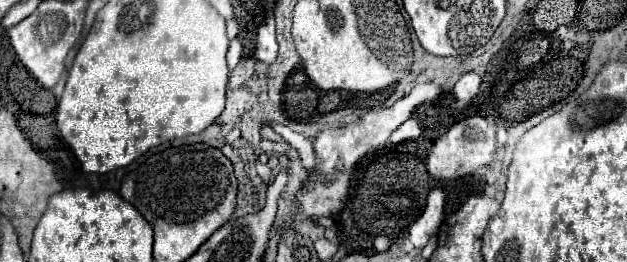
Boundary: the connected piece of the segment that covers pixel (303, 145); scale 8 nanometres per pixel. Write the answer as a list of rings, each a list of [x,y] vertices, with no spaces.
[[[271,122],[271,128],[283,138],[287,140],[289,144],[293,144],[299,152],[299,158],[303,162],[303,168],[309,172],[313,166],[315,166],[315,154],[313,154],[313,144],[311,144],[311,138],[305,138],[297,132],[293,132],[291,128],[283,126],[283,124],[277,124],[277,122]]]

